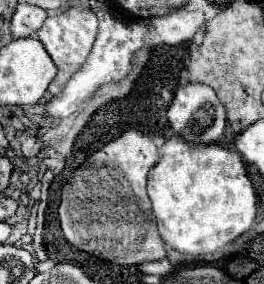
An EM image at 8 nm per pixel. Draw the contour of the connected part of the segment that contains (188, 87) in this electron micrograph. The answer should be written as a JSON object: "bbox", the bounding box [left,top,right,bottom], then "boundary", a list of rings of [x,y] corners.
{"bbox":[167,84,227,144],"boundary":[[[185,84],[175,90],[175,98],[167,110],[169,126],[175,134],[183,136],[187,142],[195,144],[213,144],[221,138],[227,124],[225,106],[219,102],[215,90],[207,84]]]}

